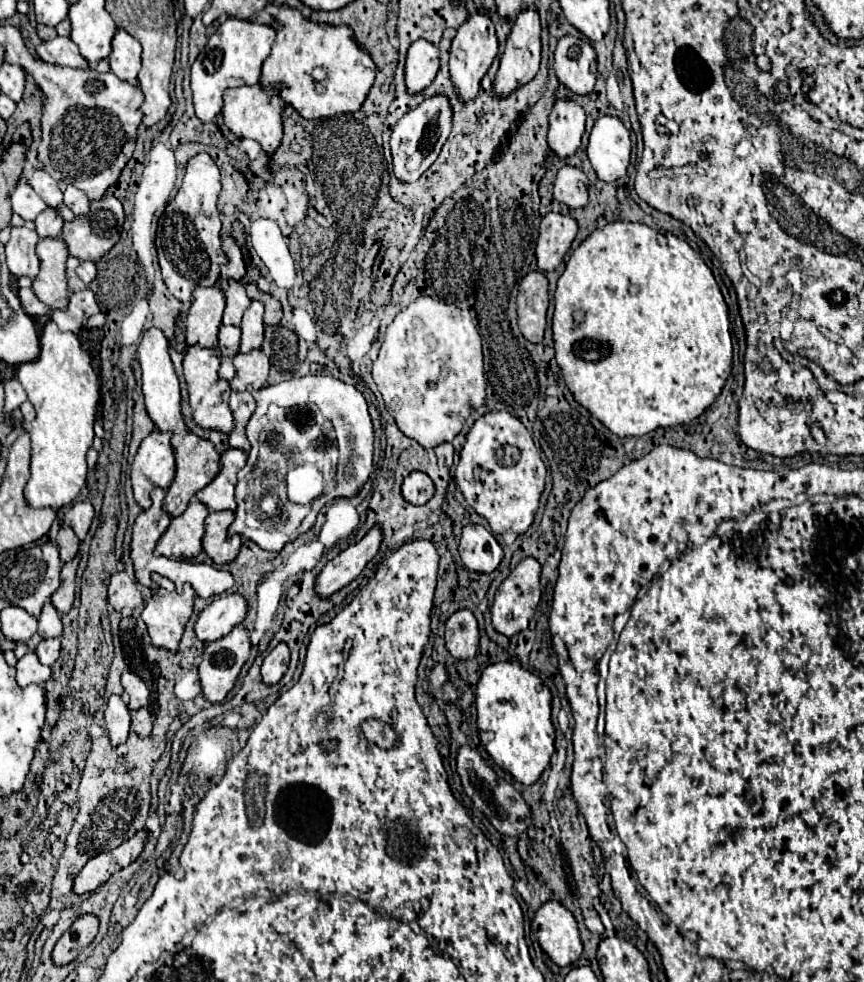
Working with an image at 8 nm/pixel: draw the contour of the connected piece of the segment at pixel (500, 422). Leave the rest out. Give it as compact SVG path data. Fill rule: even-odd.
M489 412L475 420L467 434L455 482L467 504L489 522L493 534L501 534L501 530L523 534L533 524L539 508L545 464L535 450L531 434L515 416L509 412Z

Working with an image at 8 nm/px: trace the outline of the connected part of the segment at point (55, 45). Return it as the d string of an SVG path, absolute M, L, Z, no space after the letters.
M57 36L55 40L43 42L37 48L37 54L47 64L59 64L59 66L69 66L69 68L89 68L87 60L83 60L77 44L71 38Z

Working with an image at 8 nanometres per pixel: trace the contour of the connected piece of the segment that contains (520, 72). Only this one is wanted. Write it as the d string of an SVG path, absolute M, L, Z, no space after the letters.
M531 6L531 8L525 8L523 12L519 12L519 16L515 16L515 20L511 22L511 34L509 34L505 50L501 54L501 66L499 66L499 72L495 78L495 92L499 96L507 96L517 86L529 82L537 74L539 62L541 62L541 24L539 24L537 8Z

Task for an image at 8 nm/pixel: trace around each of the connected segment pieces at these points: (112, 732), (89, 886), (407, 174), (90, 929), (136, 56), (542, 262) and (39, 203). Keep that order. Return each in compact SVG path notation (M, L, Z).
M111 696L107 710L105 710L105 722L107 722L107 732L111 738L113 746L125 744L129 730L131 730L131 714L127 704L121 700L121 696Z
M139 830L131 840L123 842L119 848L101 852L99 856L91 858L83 870L77 874L73 882L75 894L87 894L93 892L99 884L105 884L113 872L129 866L137 856L143 852L143 844L147 842L147 832Z
M435 94L425 98L417 108L409 110L391 132L391 152L393 152L393 172L403 182L415 182L439 156L447 136L453 128L453 108L445 94Z
M95 914L79 916L79 920L75 920L75 924L71 924L71 928L55 944L53 962L61 966L75 960L79 952L93 942L97 930L99 930L99 918Z
M117 30L115 38L113 38L113 52L109 56L111 72L115 76L119 76L119 80L127 80L131 84L137 84L139 60L141 60L139 42L131 34Z
M549 212L541 220L539 240L535 248L539 270L543 272L555 270L563 262L563 256L571 248L571 242L577 236L577 230L579 230L579 224L569 214Z
M19 182L19 186L11 194L11 204L13 212L19 214L25 222L33 222L37 214L47 208L47 204L37 196L37 192L27 182Z

